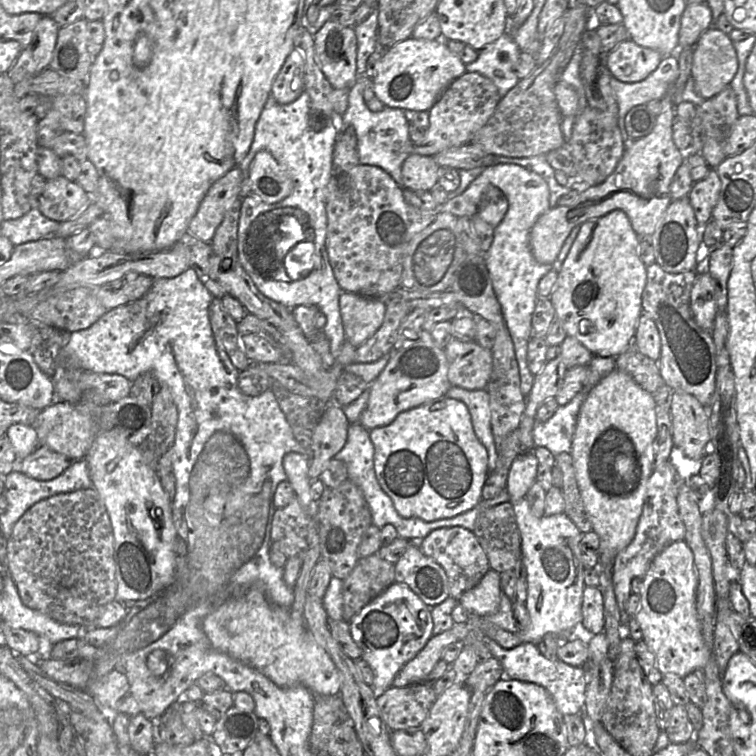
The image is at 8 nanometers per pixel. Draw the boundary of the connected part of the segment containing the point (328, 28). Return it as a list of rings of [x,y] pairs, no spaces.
[[[328,20],[314,35],[318,65],[333,88],[351,89],[358,80],[354,27]]]

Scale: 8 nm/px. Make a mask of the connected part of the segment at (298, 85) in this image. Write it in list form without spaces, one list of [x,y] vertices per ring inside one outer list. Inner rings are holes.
[[[294,48],[274,79],[271,94],[278,103],[289,104],[305,91],[304,56]]]

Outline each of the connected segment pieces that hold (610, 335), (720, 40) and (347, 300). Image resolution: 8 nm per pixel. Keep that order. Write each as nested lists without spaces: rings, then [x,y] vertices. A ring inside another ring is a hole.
[[[614,210],[580,225],[549,299],[568,336],[575,337],[594,356],[617,357],[633,343],[646,282],[639,236],[627,214]]]
[[[712,25],[694,46],[691,76],[696,93],[712,98],[729,86],[738,68],[737,53],[729,34]]]
[[[342,291],[340,313],[346,340],[358,348],[382,325],[386,304],[380,298]]]

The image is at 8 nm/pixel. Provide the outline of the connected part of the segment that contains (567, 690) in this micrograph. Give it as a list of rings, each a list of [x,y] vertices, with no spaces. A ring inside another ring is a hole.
[[[477,633],[476,637],[489,648],[493,657],[500,661],[505,677],[535,683],[545,688],[551,695],[556,708],[563,716],[580,714],[582,709],[584,709],[586,701],[586,672],[583,667],[573,667],[558,659],[549,660],[532,643],[522,643],[507,649],[484,633]]]

